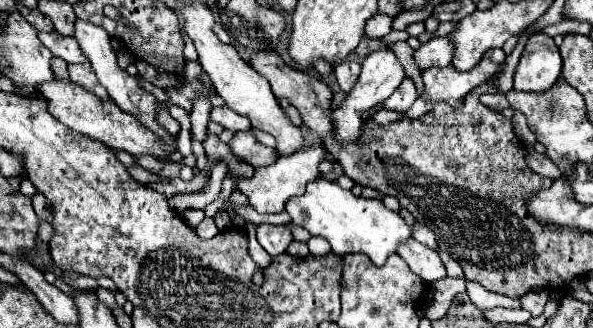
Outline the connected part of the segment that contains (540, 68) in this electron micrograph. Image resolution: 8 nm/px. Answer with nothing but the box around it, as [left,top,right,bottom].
[514,33,562,91]

